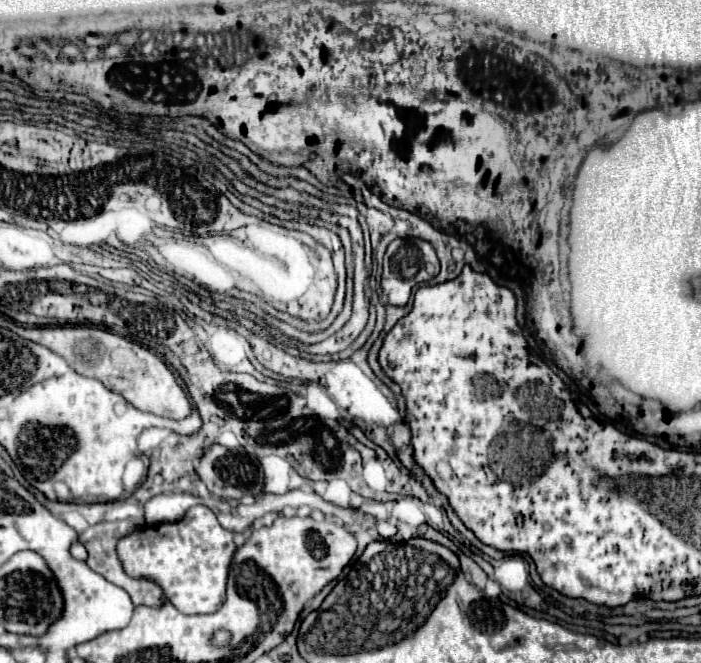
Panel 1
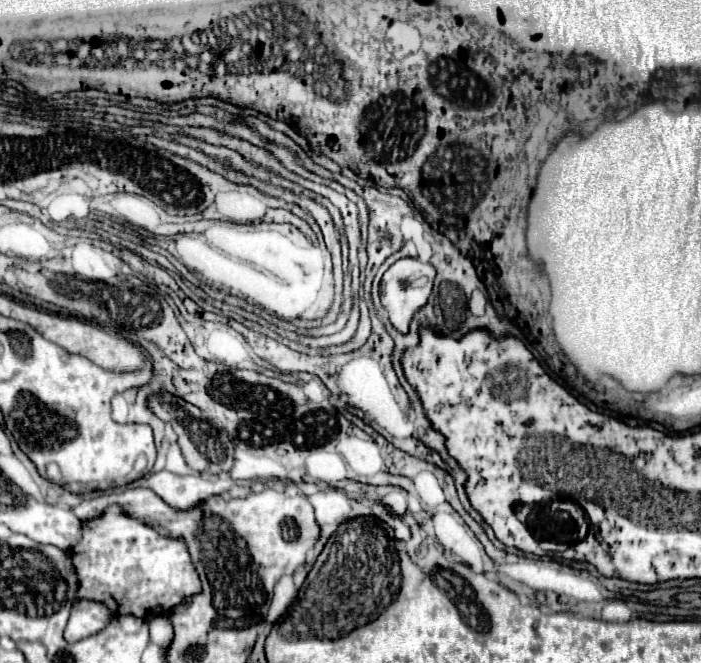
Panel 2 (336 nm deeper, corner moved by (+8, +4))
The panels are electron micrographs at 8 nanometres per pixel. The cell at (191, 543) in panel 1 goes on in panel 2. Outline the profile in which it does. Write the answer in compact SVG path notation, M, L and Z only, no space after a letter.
M117 504L109 506L99 518L83 522L83 538L77 546L71 548L71 560L79 580L79 590L75 598L103 602L113 612L113 616L131 614L147 620L151 616L169 614L173 606L201 590L201 582L197 578L197 572L193 570L189 550L185 550L185 542L163 538L151 526L145 526L143 522L125 514L125 510Z

